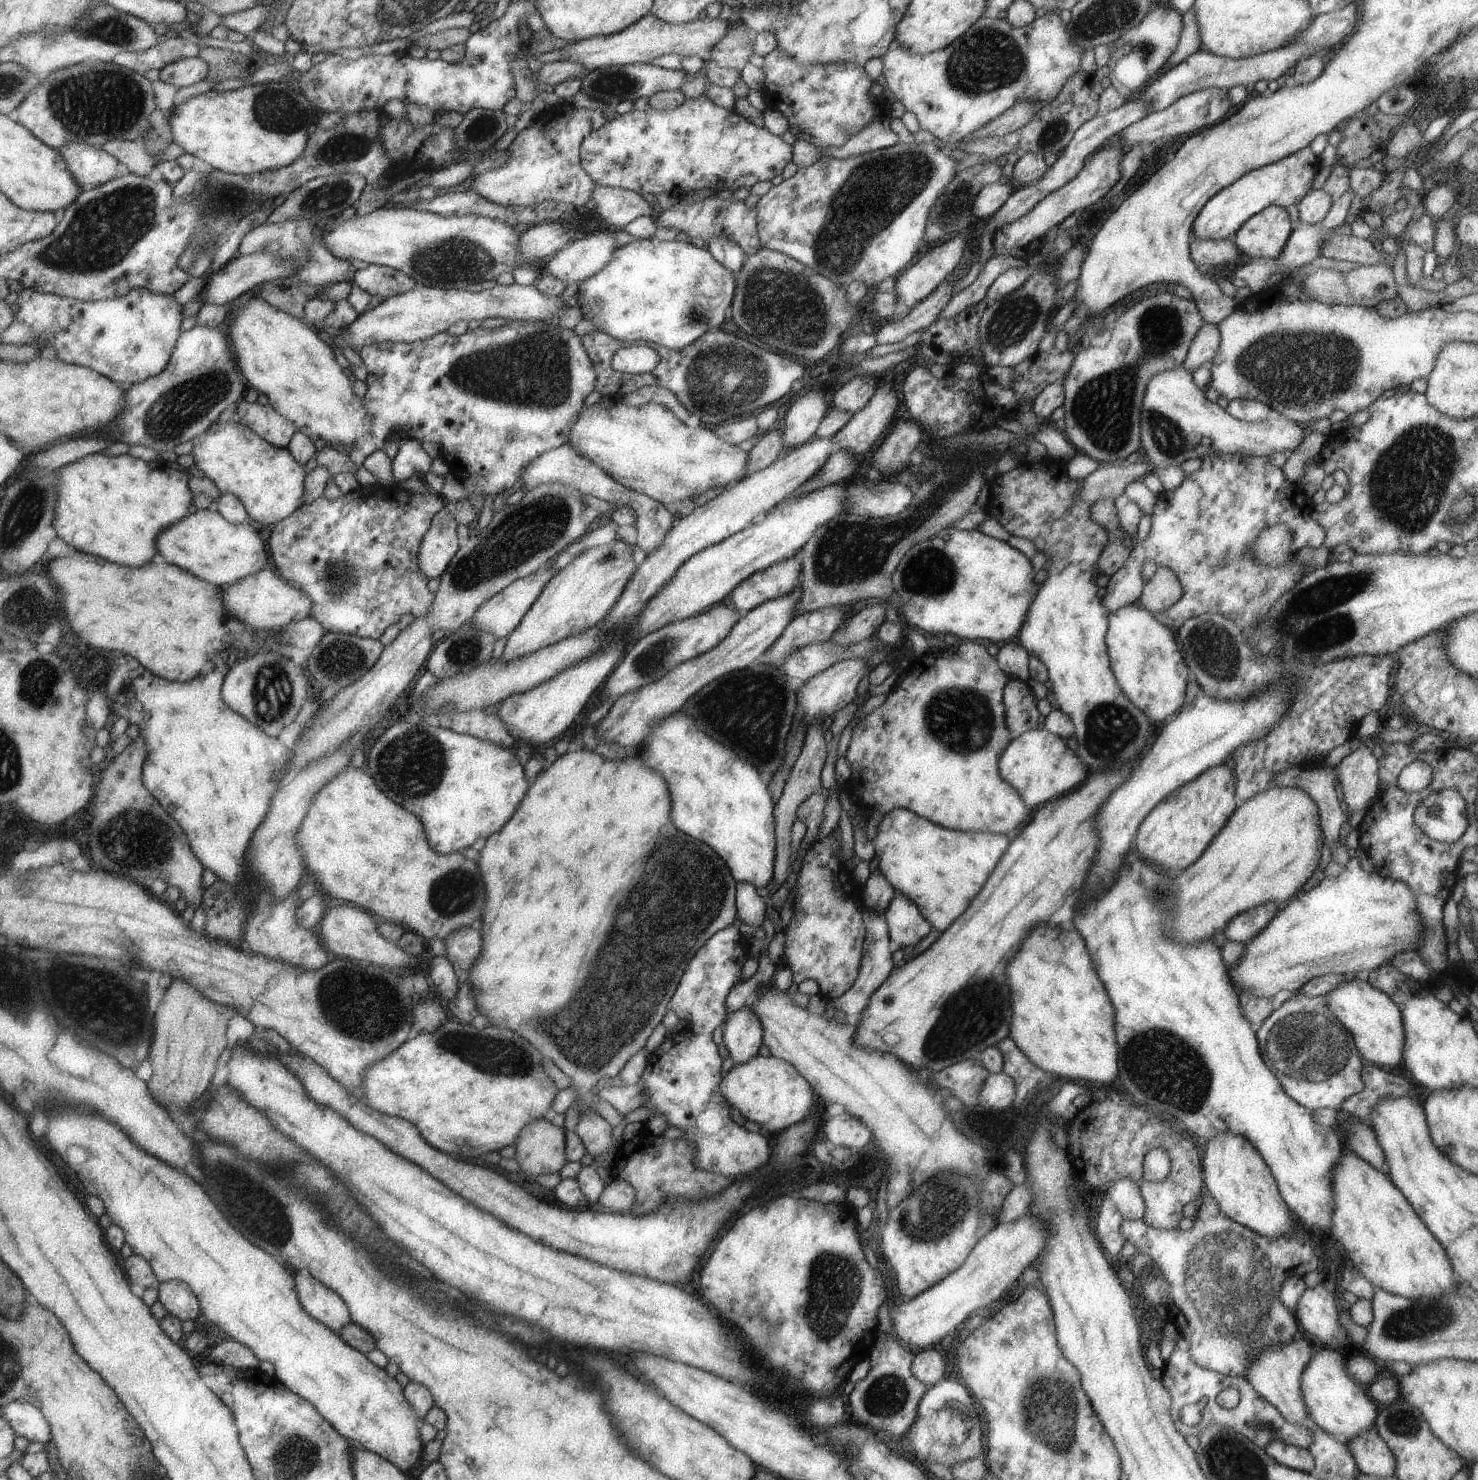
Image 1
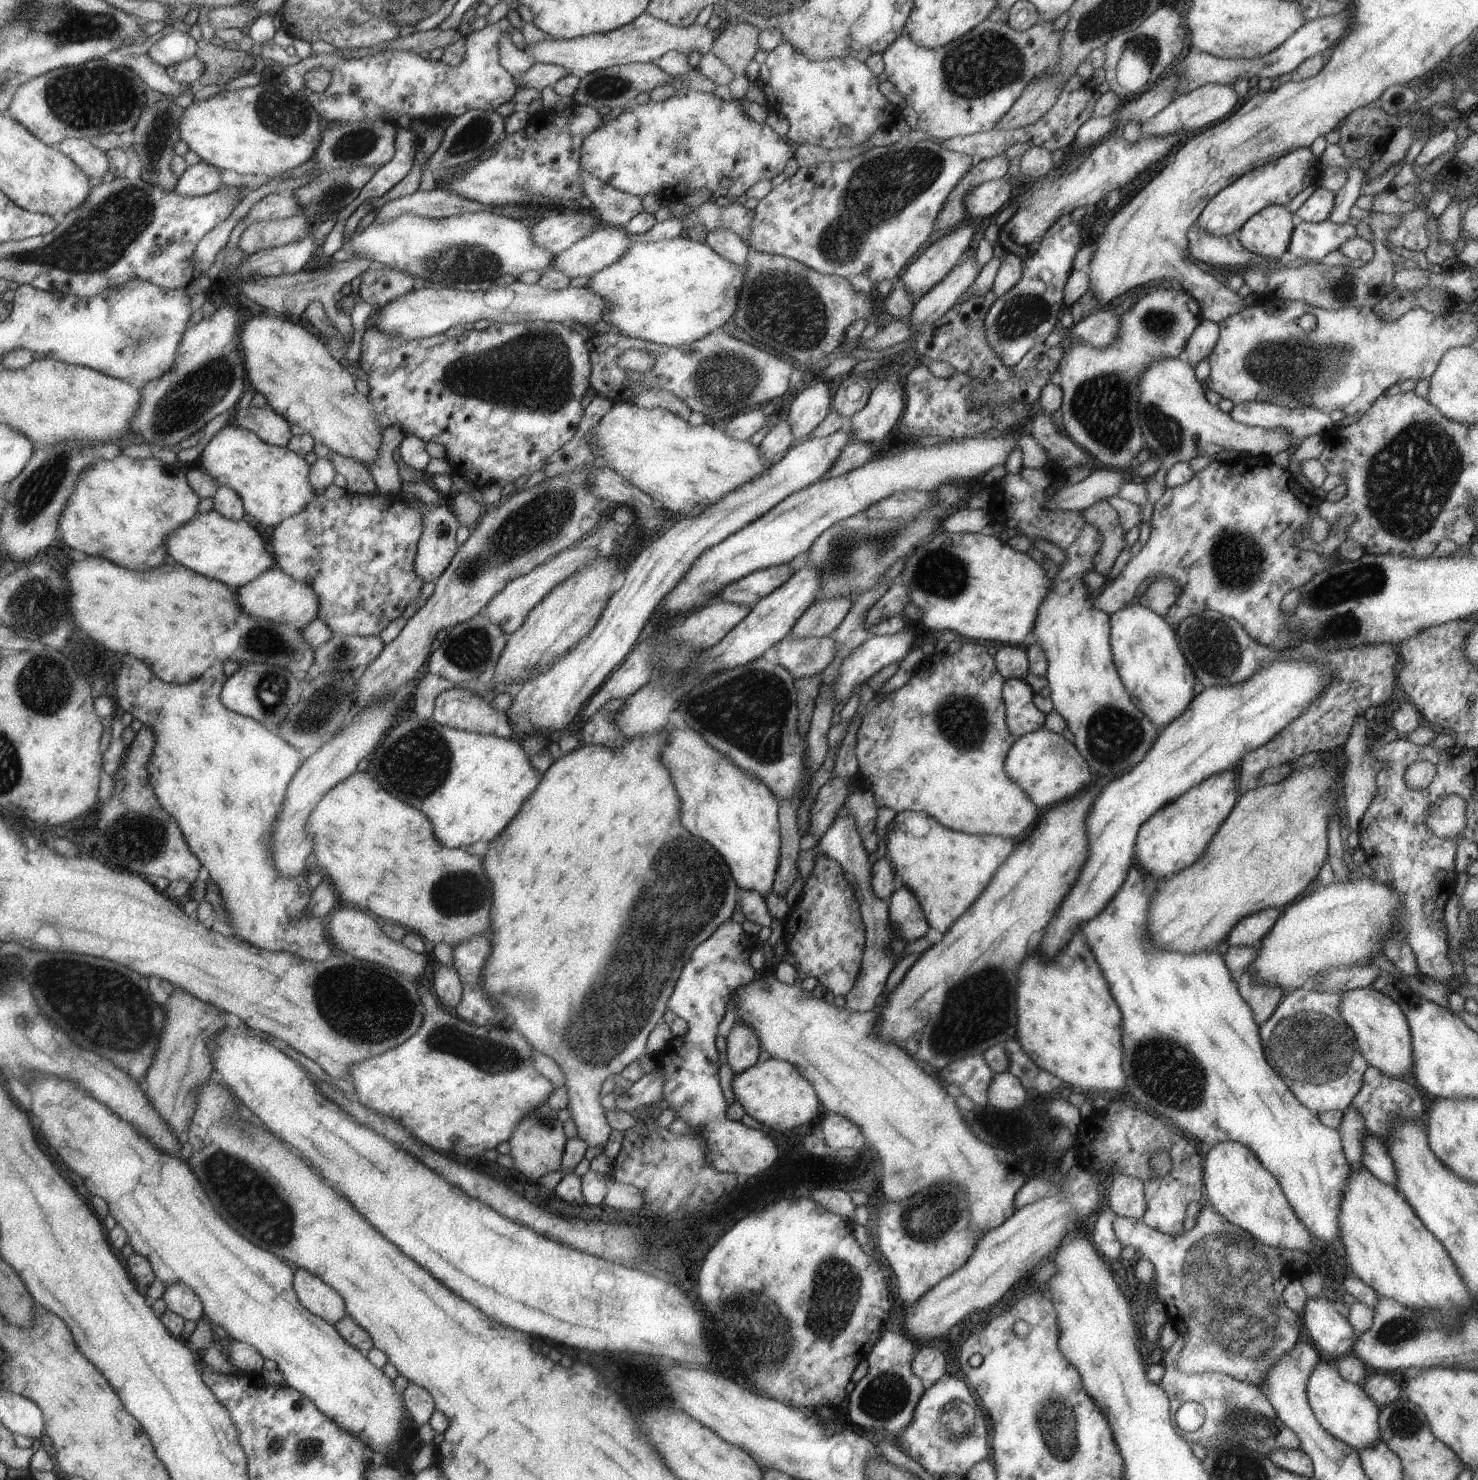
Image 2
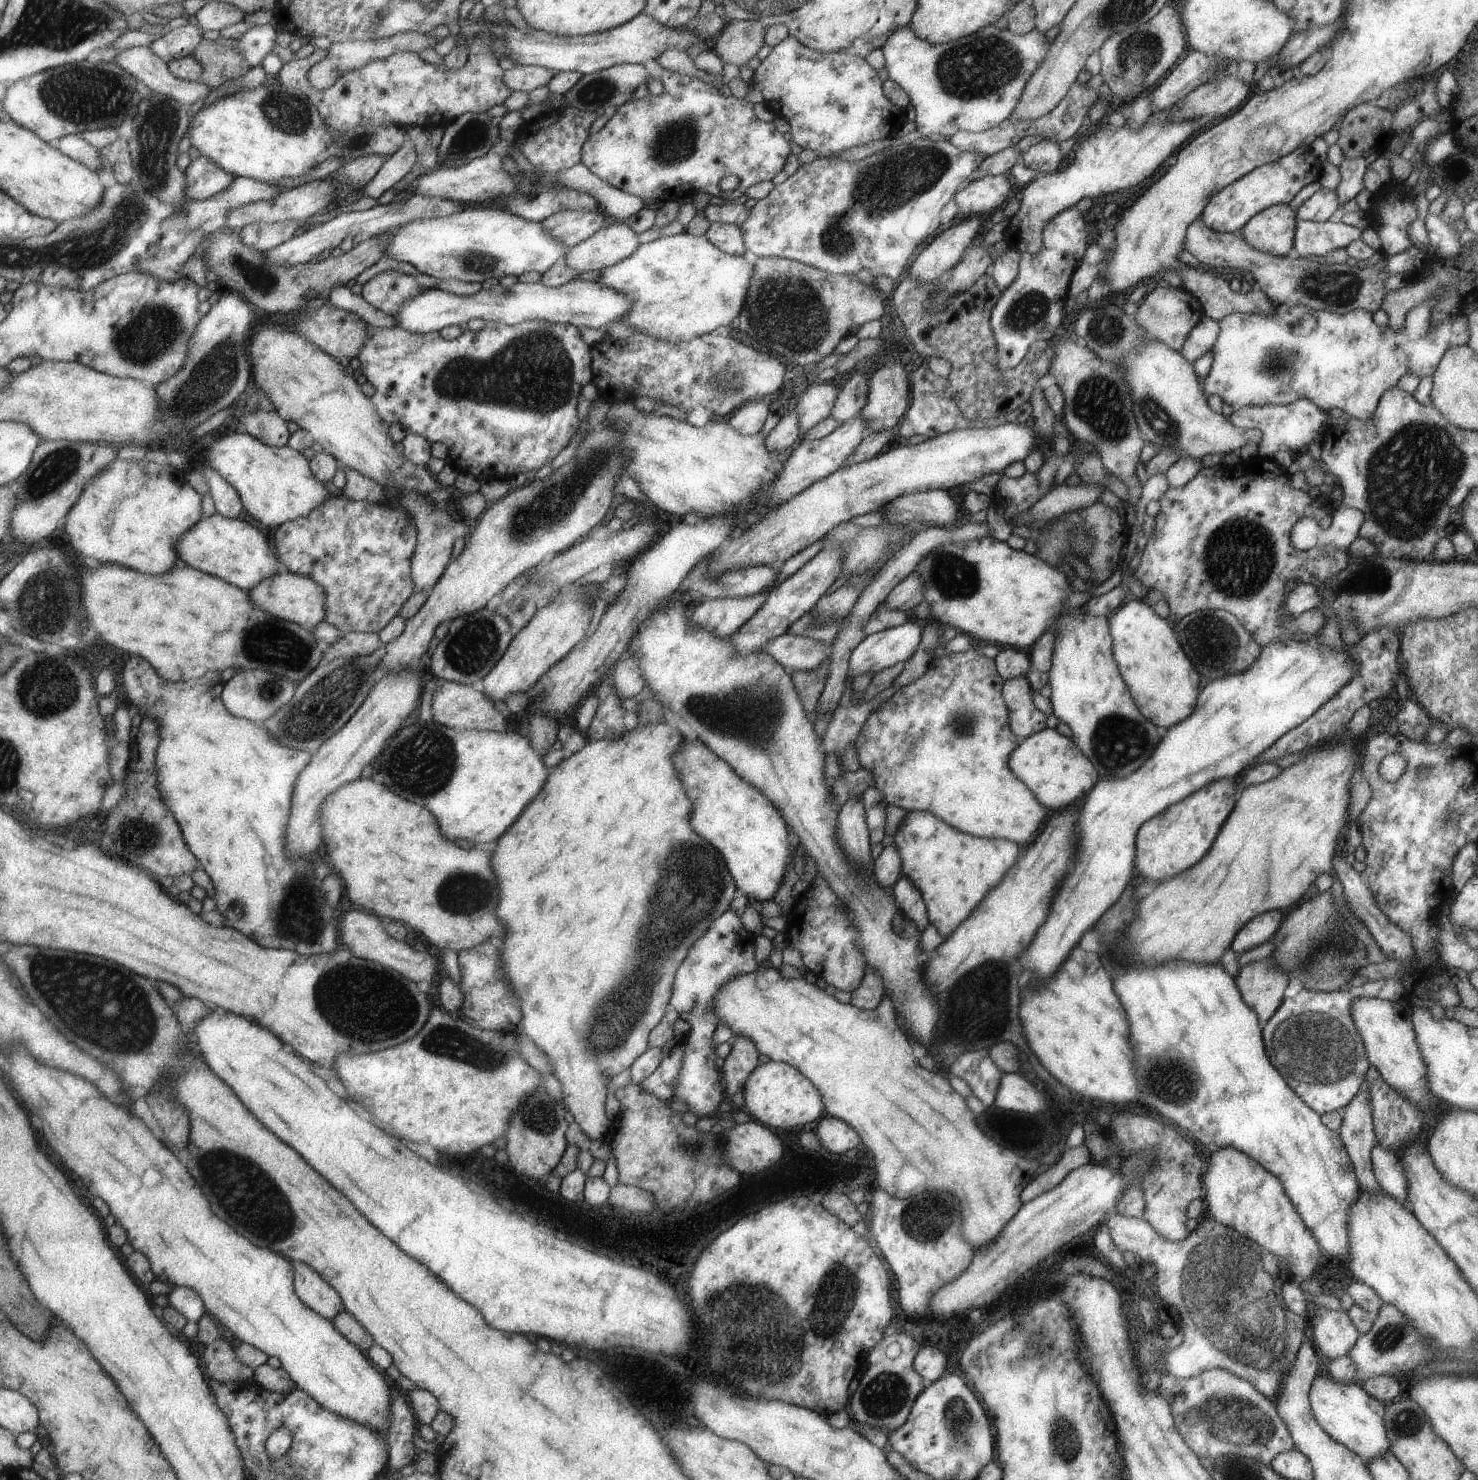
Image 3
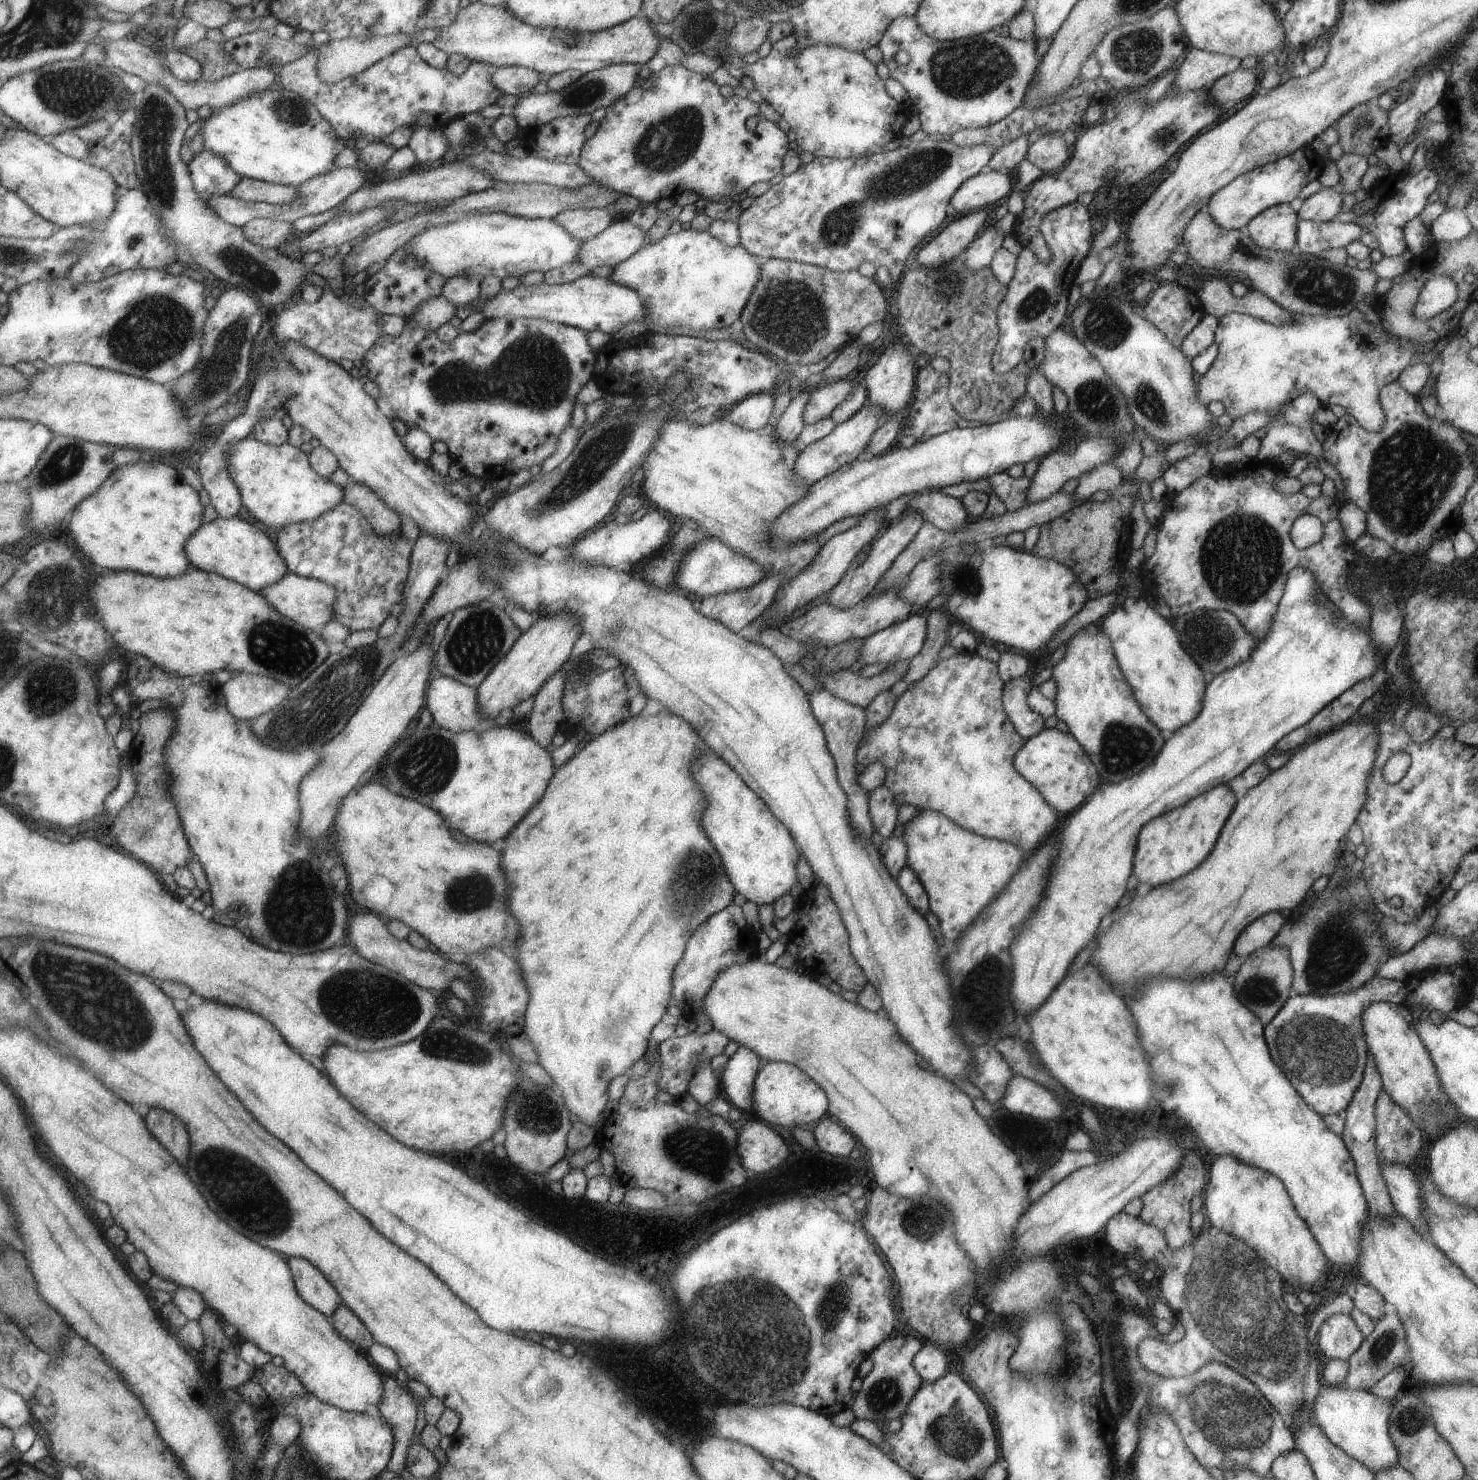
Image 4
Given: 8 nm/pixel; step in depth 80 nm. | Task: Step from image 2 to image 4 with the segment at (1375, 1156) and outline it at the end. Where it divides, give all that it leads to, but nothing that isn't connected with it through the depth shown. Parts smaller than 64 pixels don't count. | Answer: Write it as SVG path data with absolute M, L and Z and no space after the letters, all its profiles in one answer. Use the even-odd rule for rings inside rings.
M1378 1162L1380 1175L1394 1210L1403 1215L1421 1234L1432 1242L1421 1210L1421 1197L1416 1175L1407 1165Z

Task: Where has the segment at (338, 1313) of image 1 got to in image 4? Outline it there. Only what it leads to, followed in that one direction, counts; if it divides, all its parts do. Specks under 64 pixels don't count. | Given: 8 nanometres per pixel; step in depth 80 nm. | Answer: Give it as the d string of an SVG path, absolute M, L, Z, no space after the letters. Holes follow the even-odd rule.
M289 1257L286 1260L300 1297L310 1307L330 1317L337 1305L342 1304L340 1296L331 1283L307 1260L299 1257Z

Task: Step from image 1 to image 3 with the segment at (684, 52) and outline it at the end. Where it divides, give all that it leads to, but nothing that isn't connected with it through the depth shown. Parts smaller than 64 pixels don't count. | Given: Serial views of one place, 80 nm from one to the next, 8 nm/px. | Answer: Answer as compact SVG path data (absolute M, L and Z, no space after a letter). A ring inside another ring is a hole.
M480 2L471 7L465 20L479 20L486 22L486 24L491 24L491 26L503 26L505 38L497 40L491 28L486 28L485 31L478 31L466 38L457 30L456 33L449 33L445 38L433 44L433 50L439 56L445 57L447 52L453 50L453 46L457 46L459 42L467 45L473 38L487 36L489 38L489 52L497 60L503 54L509 54L511 60L515 60L518 65L539 66L556 73L574 71L580 76L607 69L614 65L645 63L651 59L656 60L665 50L686 50L688 47L693 47L700 42L700 38L691 30L667 27L666 25L657 23L657 20L646 16L644 13L637 14L632 20L616 28L578 36L560 36L539 31L538 29L531 30L531 32L521 32L521 30L517 30L511 24L506 26L505 20L501 20L501 22L489 22L489 20L485 20L485 7Z

